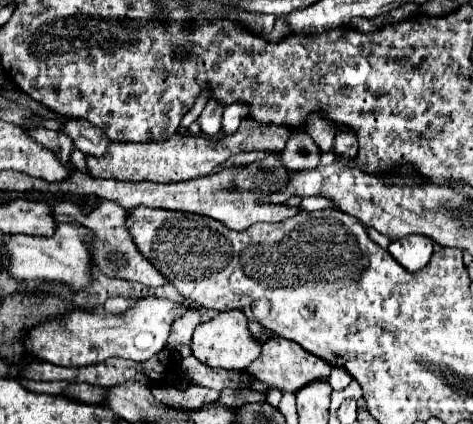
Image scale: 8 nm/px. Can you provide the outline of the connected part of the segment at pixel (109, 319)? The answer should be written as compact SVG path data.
M144 297L124 313L106 313L102 309L98 311L98 315L74 311L68 313L66 317L46 321L32 329L24 337L24 347L30 351L30 355L60 367L84 367L92 363L102 363L110 357L146 363L152 355L166 347L172 323L186 309L190 307L184 307L182 303L176 301Z

